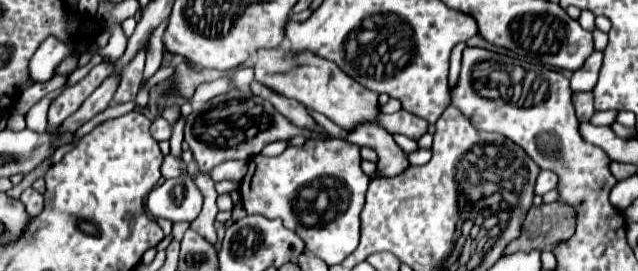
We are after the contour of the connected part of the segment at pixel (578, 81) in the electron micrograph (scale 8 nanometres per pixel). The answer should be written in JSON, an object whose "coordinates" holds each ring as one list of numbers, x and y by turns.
{"coordinates":[[596,50,588,64,582,66,580,70,576,70,570,78,570,84,572,84,572,90,574,92,586,92,586,90,592,90,594,84,596,84,596,78,598,78,598,70,600,70,600,64,602,64,602,52]]}

